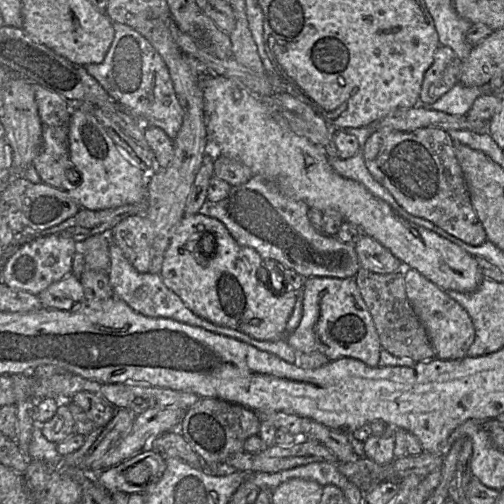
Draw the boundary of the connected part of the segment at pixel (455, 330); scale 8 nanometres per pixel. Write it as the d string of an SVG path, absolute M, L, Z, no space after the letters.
M404 268L404 283L407 297L426 329L435 356L440 359L466 356L475 338L475 328L467 311L446 291L415 269Z

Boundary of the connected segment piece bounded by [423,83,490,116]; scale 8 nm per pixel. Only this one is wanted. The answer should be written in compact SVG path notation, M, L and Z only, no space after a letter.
M457 83L435 103L423 105L427 110L440 111L453 116L466 116L475 100L489 93L488 84L484 86L465 86Z

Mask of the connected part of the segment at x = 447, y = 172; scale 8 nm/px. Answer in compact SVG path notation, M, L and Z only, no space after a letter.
M434 127L410 132L379 129L366 140L364 159L372 176L410 214L432 222L472 246L488 240L471 203L454 141L448 131Z

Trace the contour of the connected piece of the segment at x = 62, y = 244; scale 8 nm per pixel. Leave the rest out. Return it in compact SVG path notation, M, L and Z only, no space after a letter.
M54 234L26 242L4 264L2 281L13 289L38 296L49 285L71 274L75 244L71 238Z

